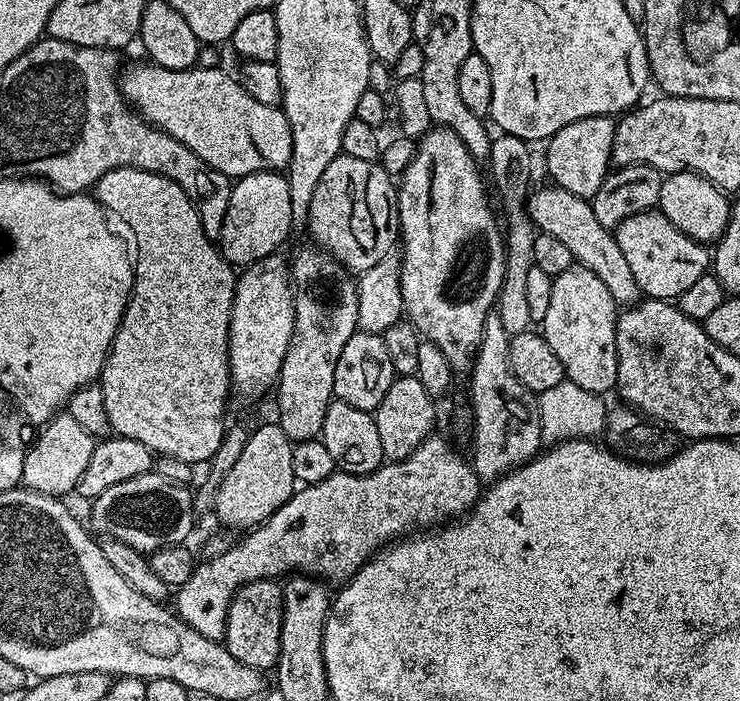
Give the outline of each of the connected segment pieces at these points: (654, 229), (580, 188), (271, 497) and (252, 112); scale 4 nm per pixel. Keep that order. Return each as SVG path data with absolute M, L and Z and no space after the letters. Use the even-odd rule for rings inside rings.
M659 210L639 212L614 229L618 247L634 273L634 282L638 282L641 293L654 300L675 301L698 278L709 275L710 252L699 240L684 236Z
M595 116L594 118L578 118L578 122L570 122L570 126L562 126L546 141L548 148L544 152L544 164L548 167L548 176L555 187L570 190L570 194L578 194L578 198L591 201L594 194L602 186L613 167L612 151L614 150L614 134L616 120L611 116Z
M279 423L264 424L261 428L252 428L238 462L224 476L220 487L216 489L214 513L228 528L251 530L269 520L293 492L298 482L294 478L292 462L293 441L280 429Z
M143 62L144 64L136 64L133 68L125 67L122 75L118 80L118 87L121 96L155 128L161 128L168 136L173 136L178 142L182 142L190 150L194 150L194 154L198 154L201 162L208 165L213 172L220 172L229 178L239 178L248 176L252 172L275 172L277 170L287 169L290 158L292 157L292 135L290 134L290 122L286 118L283 107L275 108L274 106L266 106L263 102L257 102L254 98L250 98L250 94L246 94L246 90L242 90L239 79L235 75L232 76L228 72L223 72L223 67L217 66L212 68L203 68L197 66L195 68L187 68L186 70L166 70L165 68L157 68L151 62Z

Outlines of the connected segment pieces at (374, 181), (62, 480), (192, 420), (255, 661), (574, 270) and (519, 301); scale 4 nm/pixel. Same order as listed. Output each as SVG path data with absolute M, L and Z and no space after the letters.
M343 154L334 158L322 179L318 190L310 198L307 231L317 245L331 252L349 272L359 274L389 259L392 247L397 247L400 235L400 211L396 205L397 185L389 176L383 163L362 158L350 158Z
M66 410L55 413L39 432L40 437L24 453L23 487L57 498L67 497L67 492L75 493L82 474L86 474L86 466L90 466L90 454L94 454L97 437L91 436L82 422Z
M115 168L102 174L102 178L94 186L94 196L109 213L117 212L132 227L132 232L136 235L134 279L130 284L128 304L124 307L124 317L120 320L116 337L112 339L112 348L104 360L104 370L98 377L102 394L106 394L108 425L115 435L134 438L134 442L142 442L142 446L146 446L156 456L182 458L182 462L199 466L203 460L204 463L211 461L216 455L218 446L222 446L222 438L226 431L224 411L228 408L228 396L230 397L232 387L228 335L232 321L232 303L235 298L237 273L232 273L235 272L233 265L224 259L219 247L204 233L204 224L200 220L200 213L192 197L186 195L182 186L178 186L170 178L160 176L157 172L147 172L141 168Z
M275 579L255 580L242 585L232 596L228 607L228 621L224 631L223 643L238 658L238 662L246 662L246 666L254 666L261 670L275 669L276 660L280 657L280 631L284 621L284 590Z
M573 266L552 277L550 306L542 321L542 335L550 350L554 350L558 362L562 362L565 377L574 382L574 386L597 394L611 393L615 389L617 315L618 305L610 290L606 290L606 282L602 282L594 270Z
M497 135L492 141L486 166L492 170L492 180L496 183L496 192L504 203L504 216L508 219L508 228L503 233L504 241L504 281L502 290L496 299L494 314L502 322L509 338L529 331L534 321L530 318L530 302L526 299L526 274L534 266L534 242L538 235L536 223L528 213L528 179L532 176L532 152L529 141L517 136Z

